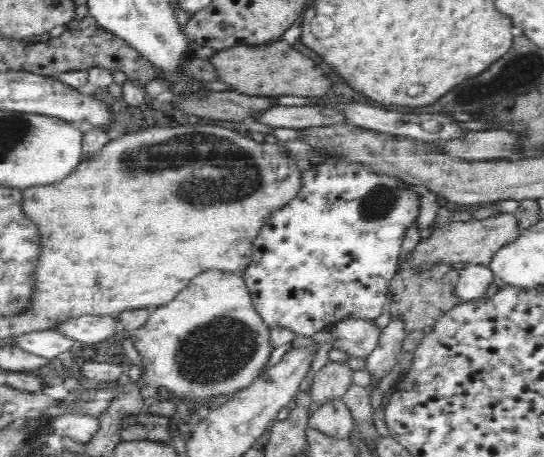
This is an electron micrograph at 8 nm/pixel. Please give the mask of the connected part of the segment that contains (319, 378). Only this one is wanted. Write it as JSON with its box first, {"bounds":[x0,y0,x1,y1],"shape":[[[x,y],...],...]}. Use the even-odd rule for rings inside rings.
{"bounds":[312,360,354,405],"shape":[[[329,360],[313,377],[312,401],[321,405],[341,398],[354,384],[354,373],[345,362]]]}

